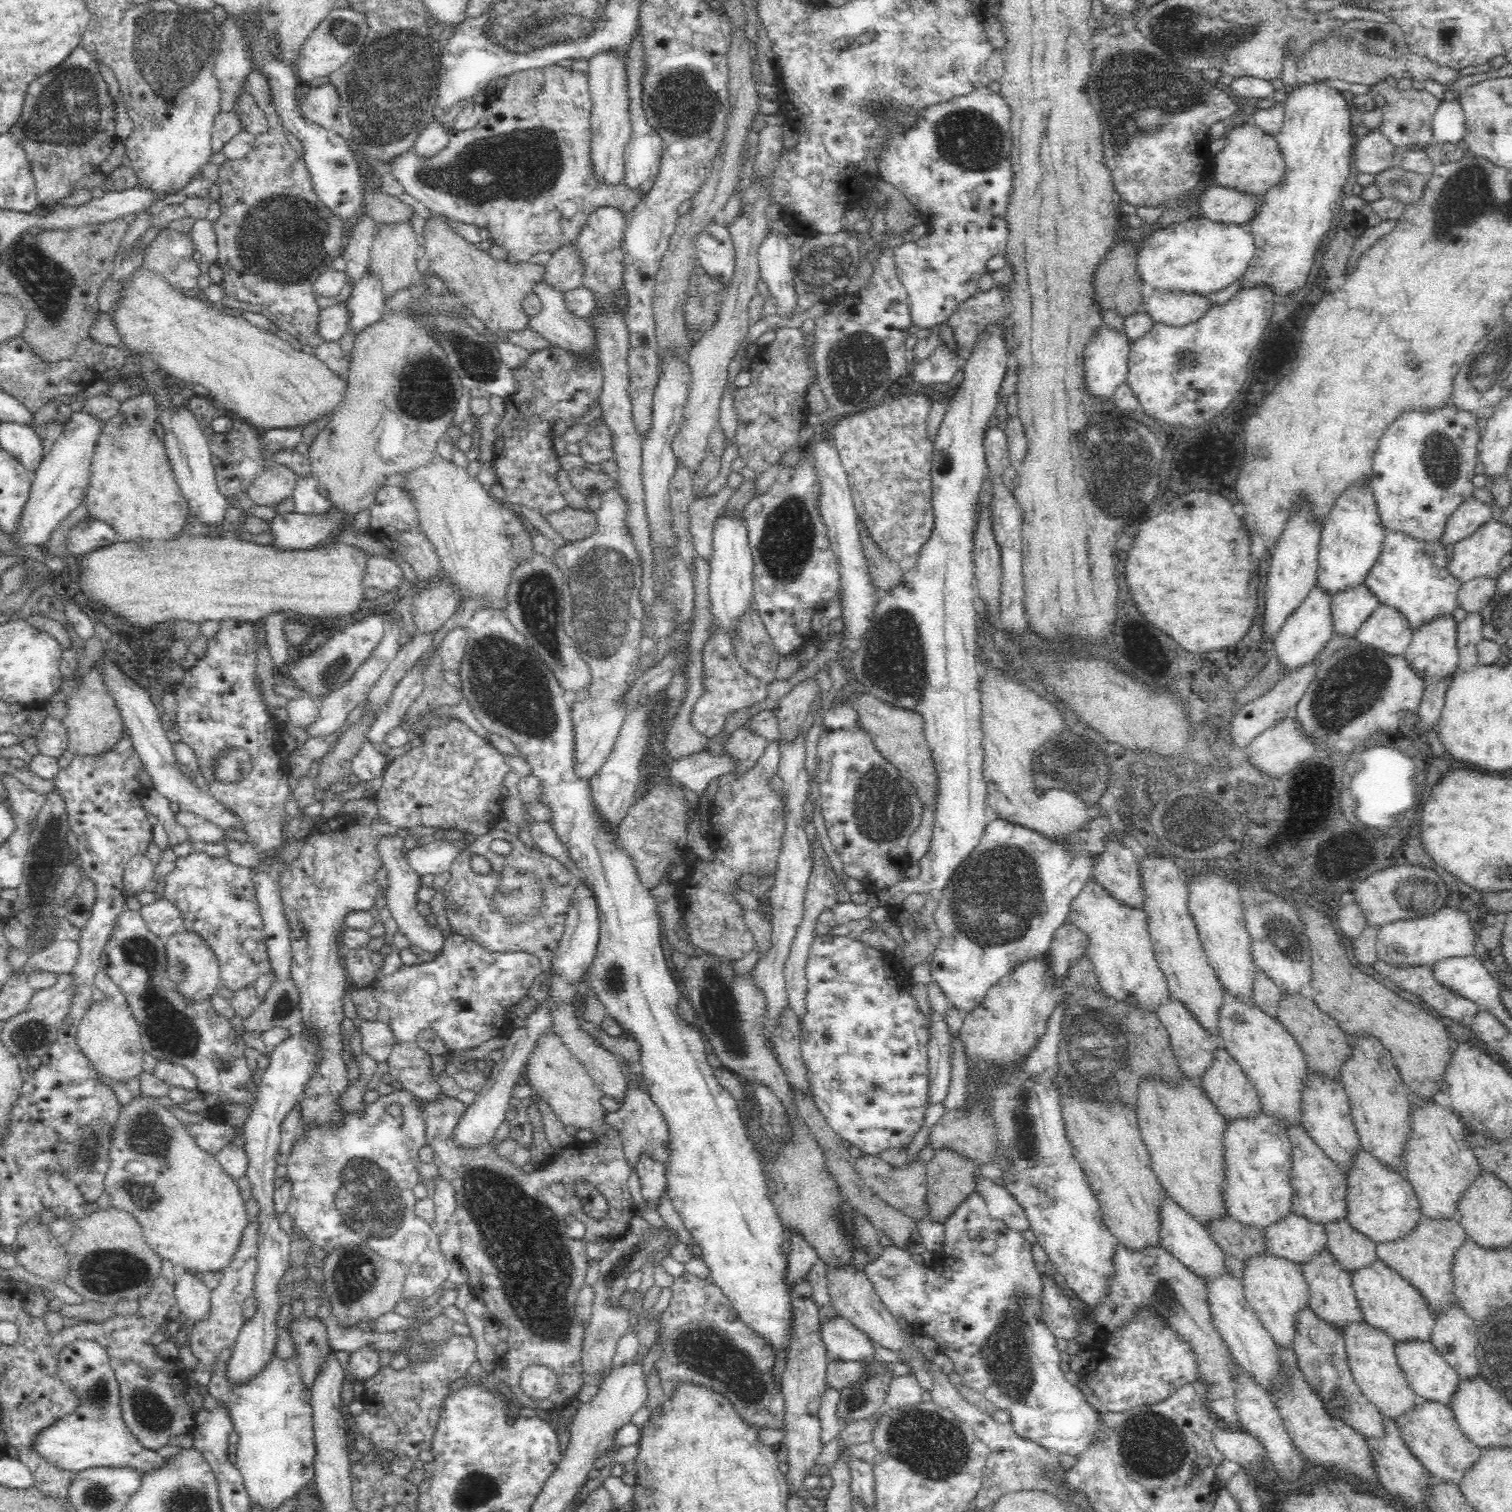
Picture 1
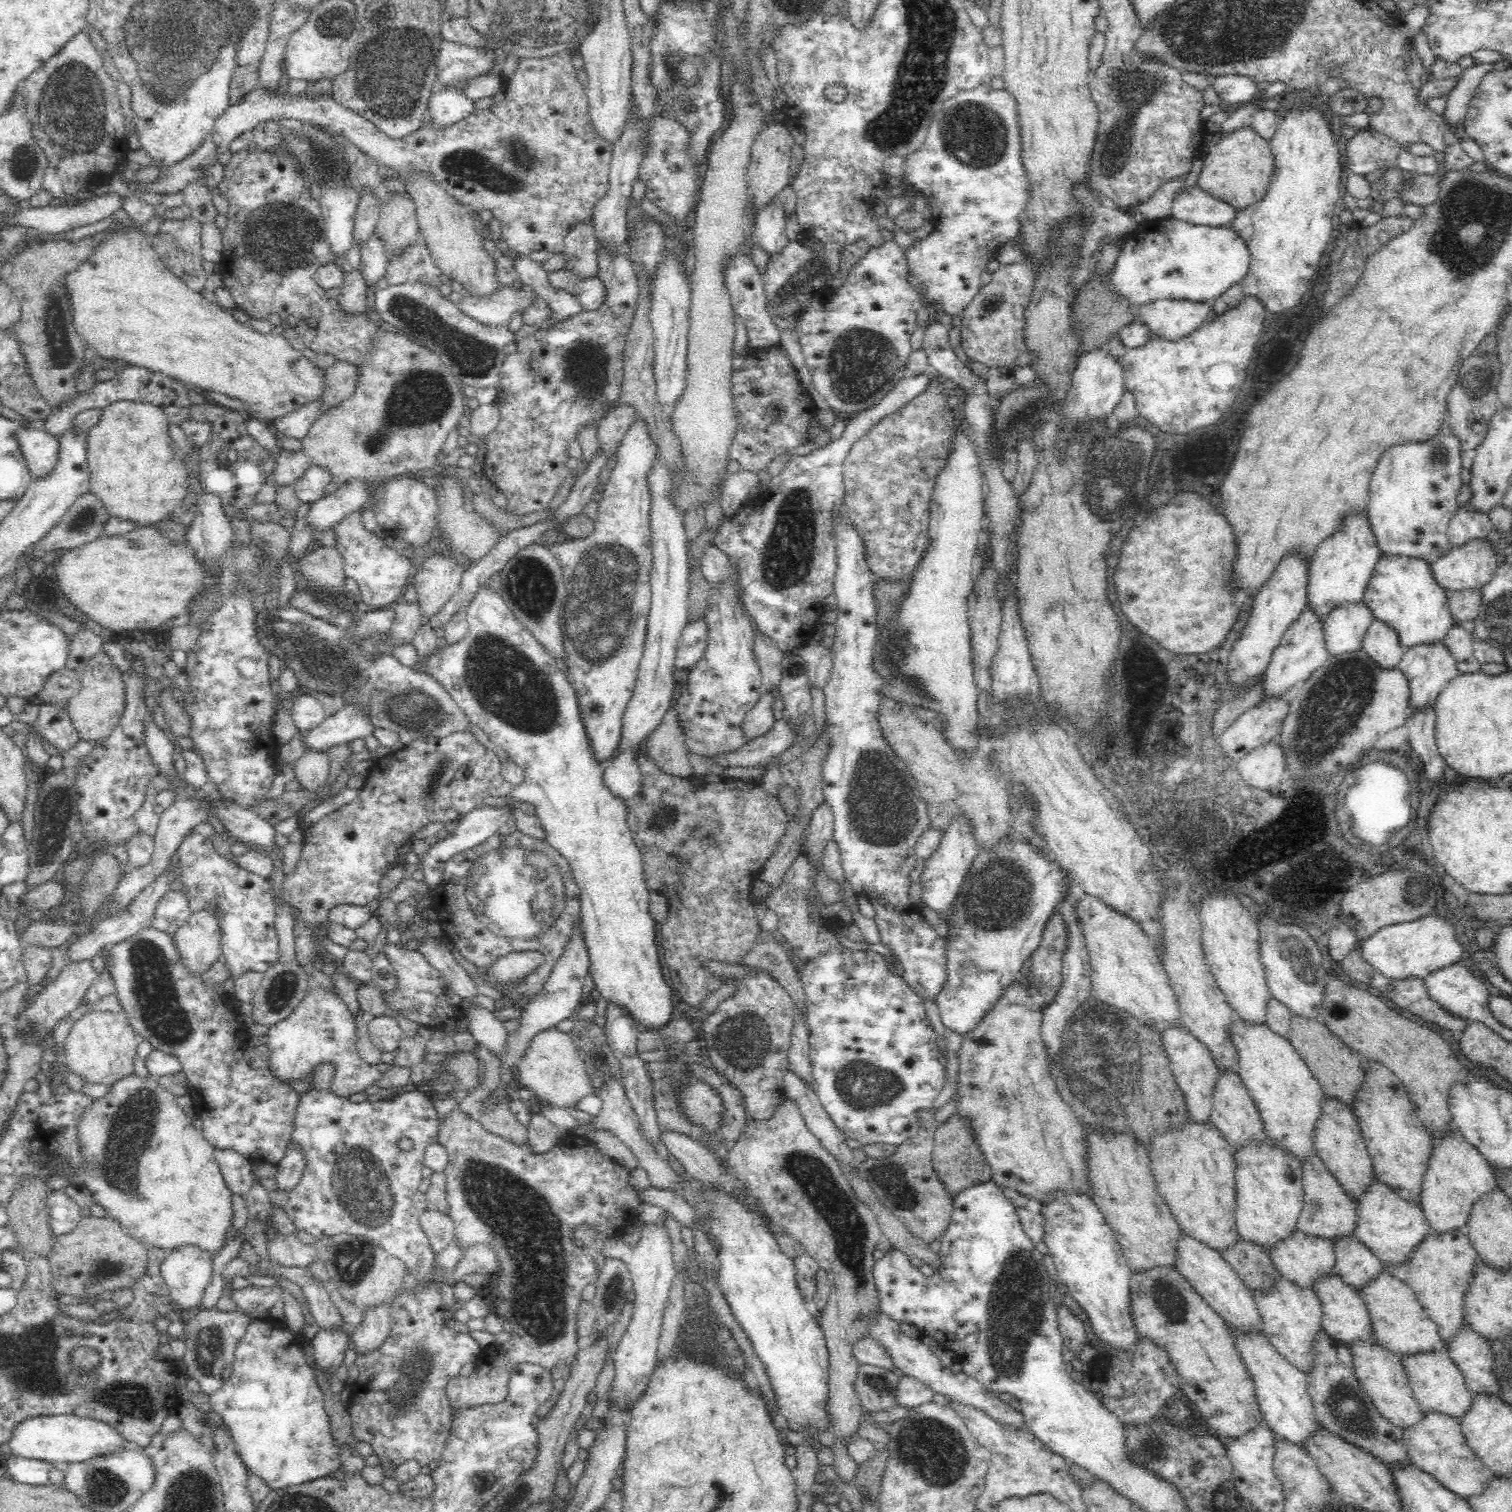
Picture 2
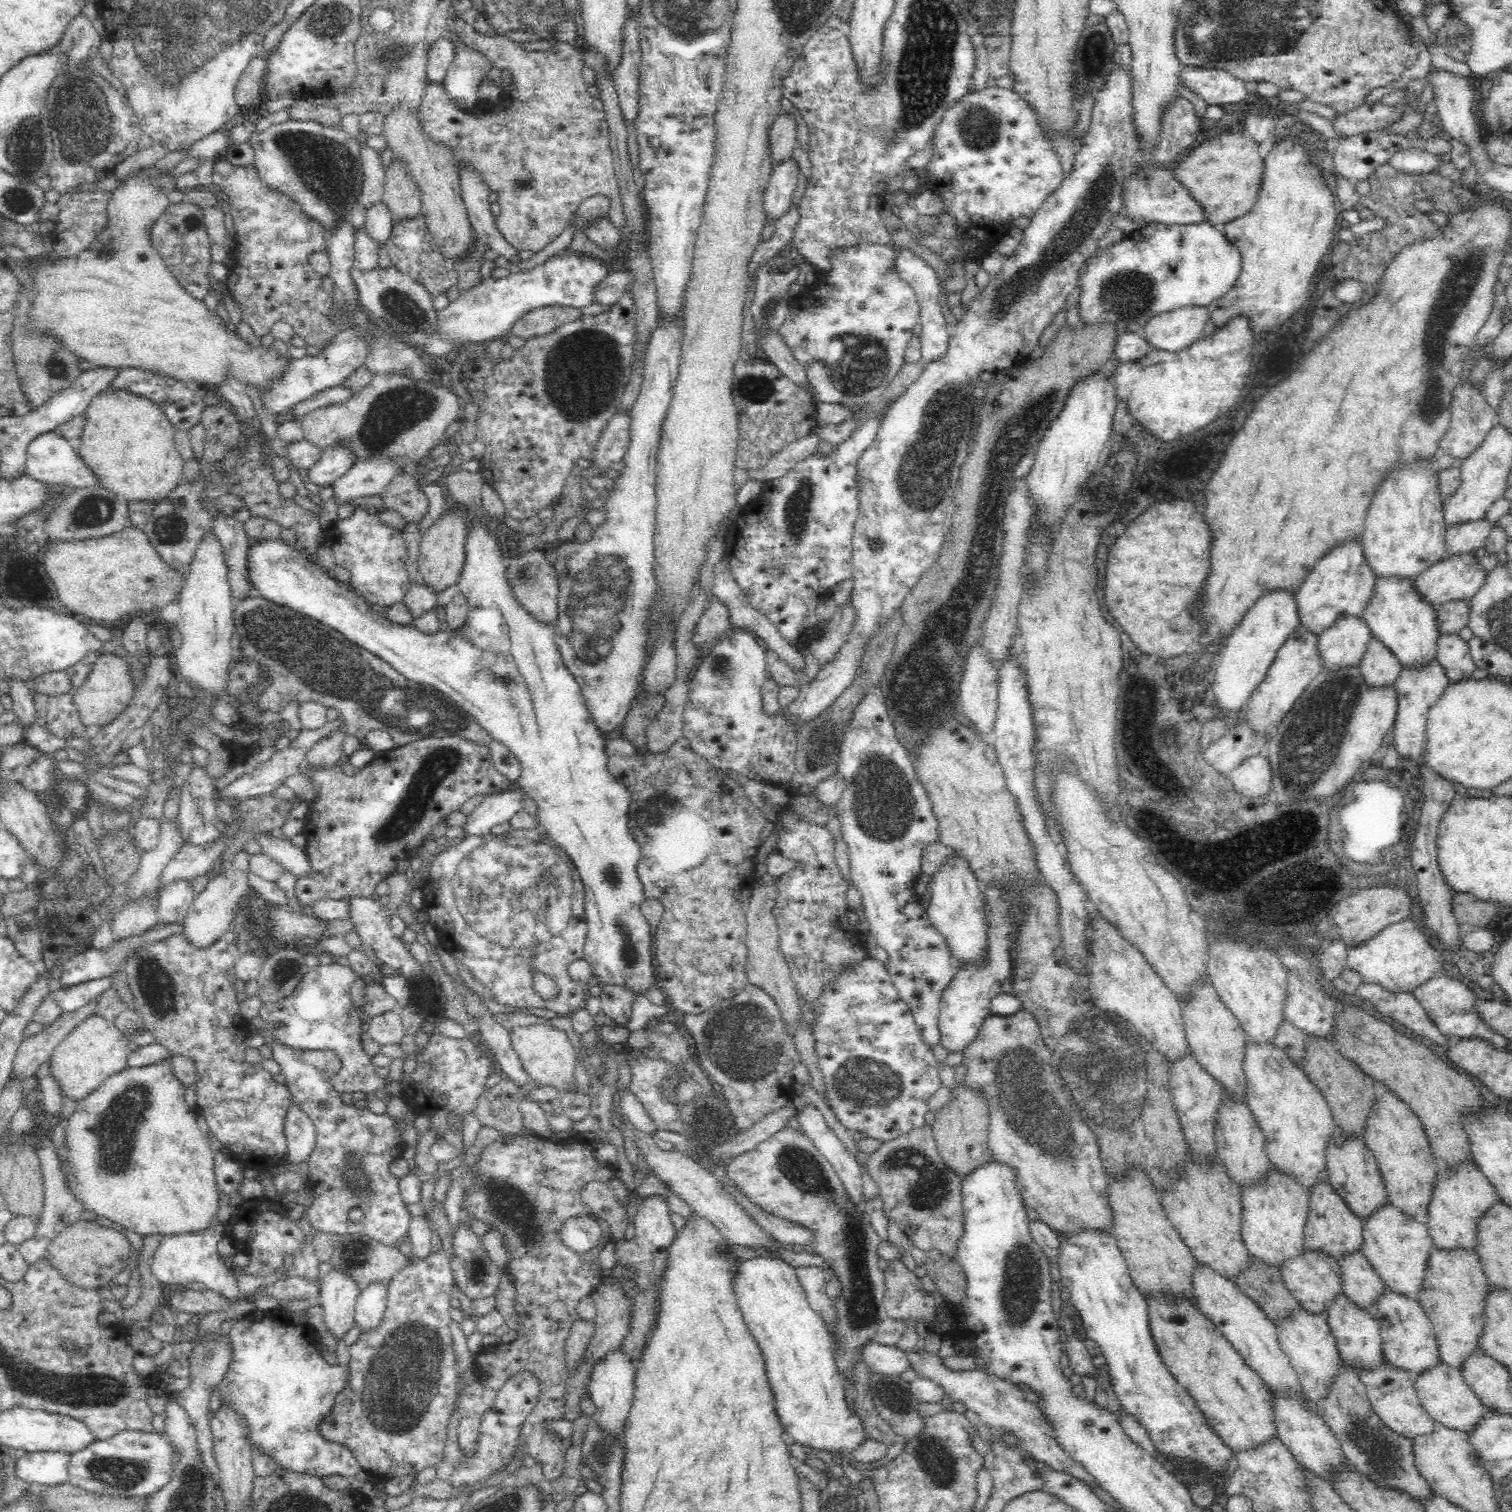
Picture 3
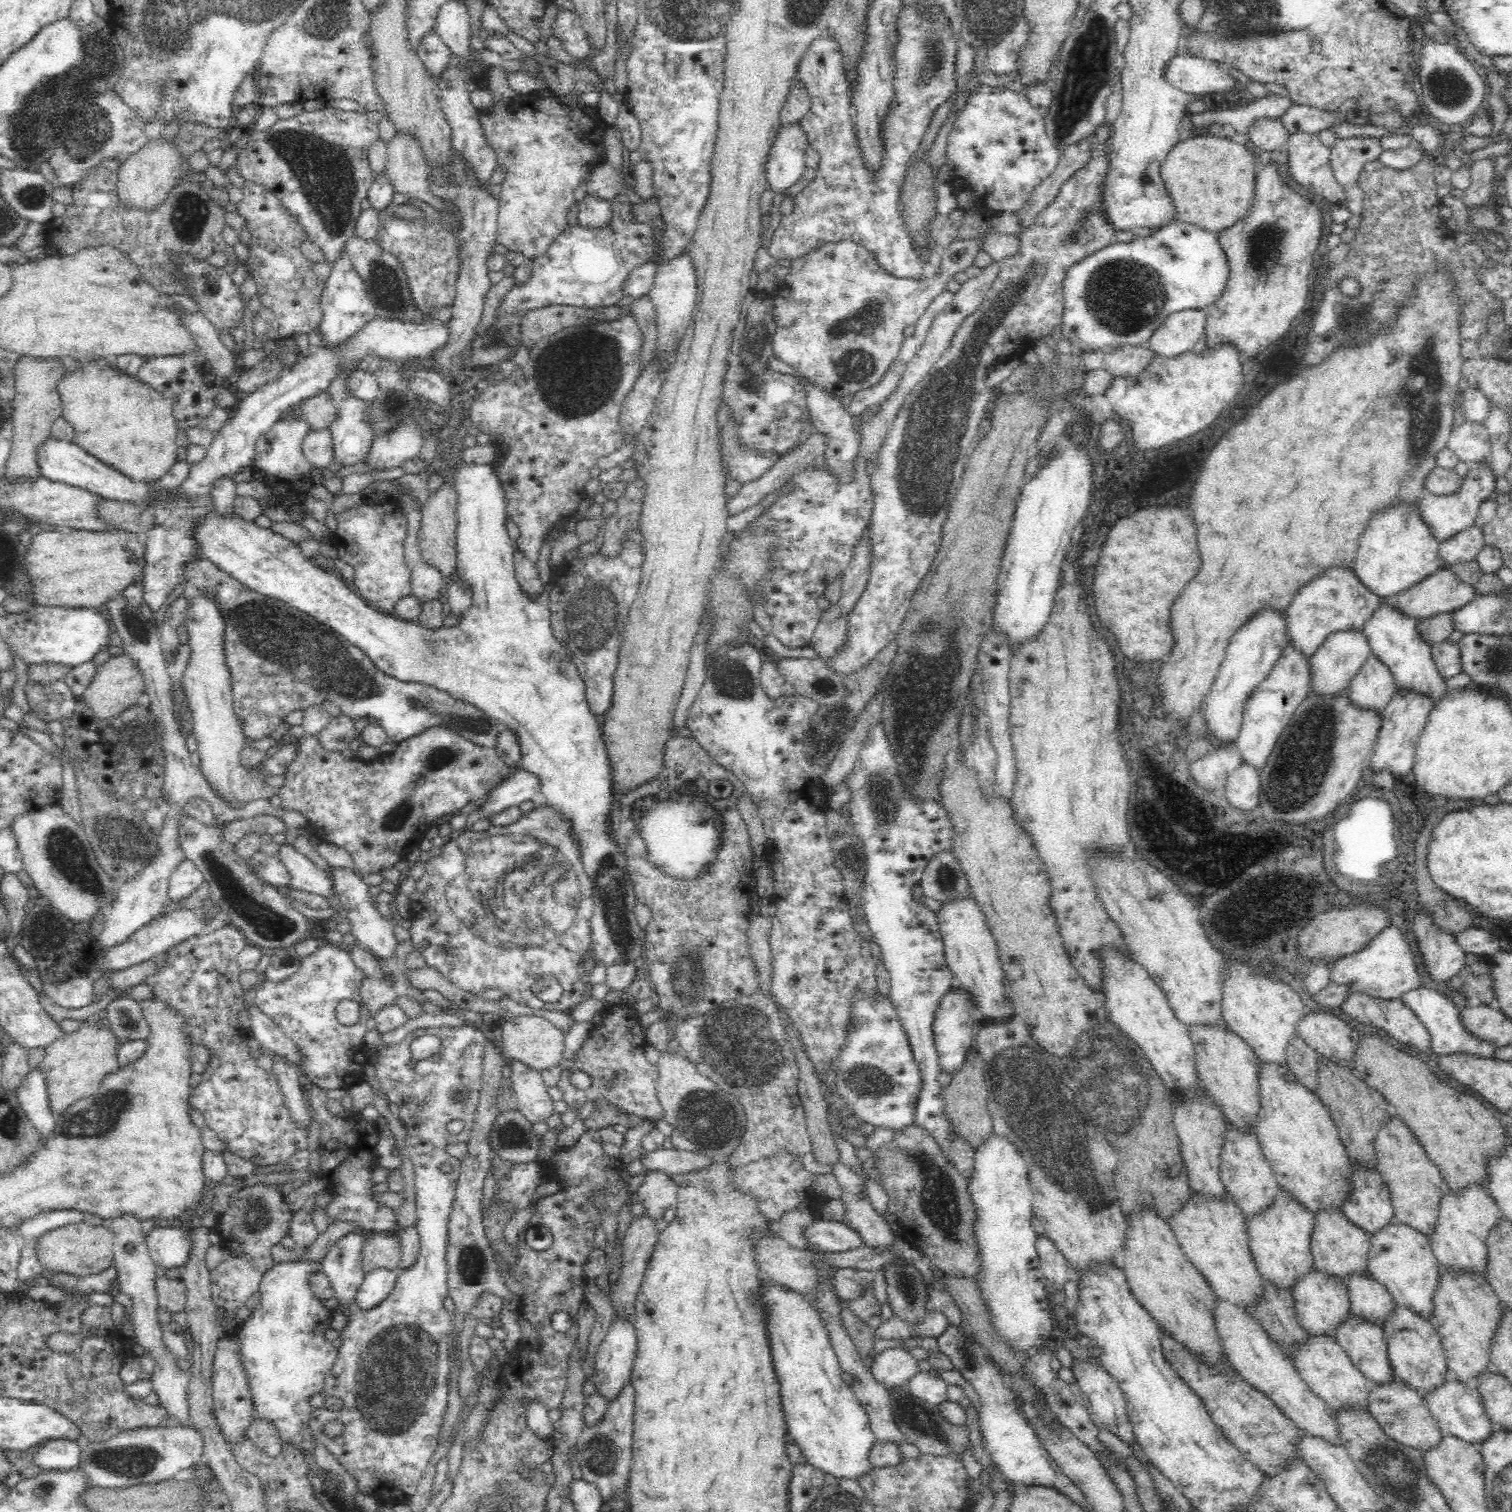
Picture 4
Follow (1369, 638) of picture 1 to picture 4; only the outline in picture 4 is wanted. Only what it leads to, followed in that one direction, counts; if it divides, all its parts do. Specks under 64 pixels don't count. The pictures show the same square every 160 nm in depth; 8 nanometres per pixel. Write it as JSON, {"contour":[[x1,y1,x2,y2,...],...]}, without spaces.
{"contour":[[1371,653,1349,683,1350,699,1360,707,1370,707,1382,712,1392,695,1396,683,1390,667]]}

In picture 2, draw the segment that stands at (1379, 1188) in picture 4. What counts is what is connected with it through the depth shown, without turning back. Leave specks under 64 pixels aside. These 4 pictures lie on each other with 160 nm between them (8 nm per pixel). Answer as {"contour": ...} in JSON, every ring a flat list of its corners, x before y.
{"contour":[[1323,1095,1317,1121,1311,1128,1311,1143,1313,1150,1324,1161,1326,1169,1338,1179,1345,1192,1353,1196,1354,1200,1358,1200,1358,1196,1364,1192,1367,1184,1374,1178,1374,1174,1371,1158,1361,1136,1353,1108,1340,1097]]}

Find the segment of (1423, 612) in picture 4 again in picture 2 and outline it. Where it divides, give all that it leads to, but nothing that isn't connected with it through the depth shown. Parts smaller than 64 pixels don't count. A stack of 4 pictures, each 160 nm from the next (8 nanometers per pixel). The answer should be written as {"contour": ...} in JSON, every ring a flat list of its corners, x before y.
{"contour":[[1474,537,1457,547,1450,547,1434,564,1430,565,1437,580,1449,592,1467,588,1483,587,1490,583,1496,574,1501,553,1496,552,1494,544,1487,537]]}

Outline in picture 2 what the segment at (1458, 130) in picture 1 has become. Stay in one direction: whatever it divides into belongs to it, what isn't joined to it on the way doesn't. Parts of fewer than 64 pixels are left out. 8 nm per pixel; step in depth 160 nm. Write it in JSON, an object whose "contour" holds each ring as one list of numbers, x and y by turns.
{"contour":[[1506,61,1503,63,1481,63,1463,69,1459,84,1448,94,1448,98,1445,98,1446,107,1441,115,1448,129,1456,130,1463,126,1478,81,1486,73,1503,67,1505,64]]}

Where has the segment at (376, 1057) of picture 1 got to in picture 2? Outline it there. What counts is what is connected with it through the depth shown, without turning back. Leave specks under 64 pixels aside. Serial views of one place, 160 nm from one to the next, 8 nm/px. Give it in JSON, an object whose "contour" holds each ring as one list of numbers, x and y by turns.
{"contour":[[388,1015,368,1018,368,1036,379,1052,396,1051,403,1037,396,1019]]}

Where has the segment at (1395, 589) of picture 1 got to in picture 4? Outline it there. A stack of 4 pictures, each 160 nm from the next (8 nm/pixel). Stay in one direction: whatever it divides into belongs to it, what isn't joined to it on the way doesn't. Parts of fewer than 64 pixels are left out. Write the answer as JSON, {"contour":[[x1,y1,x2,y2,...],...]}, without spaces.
{"contour":[[1382,595,1379,605,1371,617,1363,624,1363,633,1367,636,1371,652,1380,657,1390,671,1394,673,1395,690,1400,687,1414,687,1426,691,1434,700,1438,700,1448,691,1444,680,1432,658,1432,643,1422,637,1418,631,1418,622,1414,615,1396,608,1394,603,1388,603,1388,596]]}

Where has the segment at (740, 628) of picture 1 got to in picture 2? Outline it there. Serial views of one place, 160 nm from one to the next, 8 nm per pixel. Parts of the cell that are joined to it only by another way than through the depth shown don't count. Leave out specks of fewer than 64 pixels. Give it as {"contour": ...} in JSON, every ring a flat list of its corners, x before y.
{"contour":[[755,629,751,654,754,655,755,664,761,672,761,681,765,689,779,686,781,677,781,664,784,662,781,651,769,636]]}

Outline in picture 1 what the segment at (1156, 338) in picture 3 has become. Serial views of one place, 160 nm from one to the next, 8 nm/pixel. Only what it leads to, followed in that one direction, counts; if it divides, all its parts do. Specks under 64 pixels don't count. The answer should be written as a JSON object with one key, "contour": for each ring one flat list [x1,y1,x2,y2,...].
{"contour":[[1155,288,1144,299,1144,310,1155,323,1182,326,1198,320,1212,306,1208,296,1182,289]]}

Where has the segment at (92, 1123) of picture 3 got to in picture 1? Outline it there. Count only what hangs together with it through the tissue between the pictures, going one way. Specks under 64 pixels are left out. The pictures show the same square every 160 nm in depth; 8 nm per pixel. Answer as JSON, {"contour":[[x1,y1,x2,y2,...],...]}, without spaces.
{"contour":[[140,1095,139,1097,132,1097,132,1101,122,1106,120,1110,120,1120,118,1120,118,1128,114,1132,114,1140,112,1140,112,1150,110,1150,110,1168,104,1178,104,1185,106,1185,106,1192,109,1195,111,1207,118,1207,120,1209,126,1209,126,1211,132,1213,142,1229,144,1229,144,1237,146,1237,146,1243,150,1245,150,1248,162,1259,167,1260,175,1268,182,1271,204,1273,204,1272,223,1272,232,1264,236,1252,238,1252,238,1246,242,1240,242,1234,248,1226,248,1210,246,1210,246,1204,242,1200,242,1194,238,1189,237,1181,230,1177,226,1171,222,1168,222,1165,218,1162,215,1156,204,1152,201,1148,198,1148,194,1141,191,1140,189,1135,189,1128,185,1127,169,1111,168,1107,160,1105,156,1102,156,1098,150,1098,149,1096]]}

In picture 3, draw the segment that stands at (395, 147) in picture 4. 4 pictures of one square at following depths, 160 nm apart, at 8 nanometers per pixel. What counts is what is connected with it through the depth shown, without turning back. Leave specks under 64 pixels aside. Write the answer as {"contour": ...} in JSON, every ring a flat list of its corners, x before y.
{"contour":[[392,161,385,170,386,180,383,190,383,206,387,208,395,224,400,220,418,218,421,214,419,188,405,175,399,162]]}

